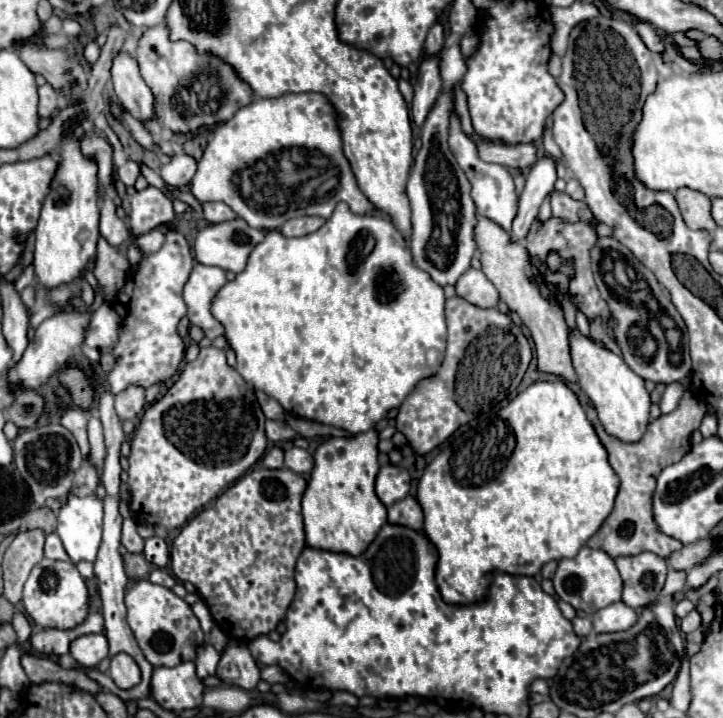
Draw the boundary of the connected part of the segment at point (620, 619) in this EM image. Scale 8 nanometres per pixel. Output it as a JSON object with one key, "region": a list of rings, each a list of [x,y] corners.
{"region":[[[623,601],[611,603],[611,605],[595,611],[595,615],[591,615],[591,623],[593,623],[593,629],[595,629],[597,633],[625,631],[625,629],[631,627],[635,621],[637,621],[635,609],[627,607]]]}

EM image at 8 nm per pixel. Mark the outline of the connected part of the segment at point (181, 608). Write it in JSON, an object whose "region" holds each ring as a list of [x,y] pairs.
{"region":[[[143,579],[133,583],[133,587],[125,591],[125,605],[127,605],[127,623],[145,659],[153,667],[161,667],[161,665],[175,667],[183,661],[185,651],[187,651],[187,659],[195,661],[195,649],[205,641],[205,635],[191,607],[181,597],[177,597],[171,589],[163,585],[155,585]]]}

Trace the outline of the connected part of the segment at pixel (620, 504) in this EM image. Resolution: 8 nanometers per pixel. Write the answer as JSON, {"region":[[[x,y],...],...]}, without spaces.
{"region":[[[687,391],[681,401],[679,407],[673,413],[661,415],[659,419],[651,421],[643,439],[639,439],[637,443],[623,443],[621,439],[615,439],[613,435],[609,435],[599,417],[597,411],[593,407],[587,407],[587,417],[591,421],[591,425],[595,427],[599,439],[603,441],[603,445],[609,451],[609,463],[615,469],[615,473],[621,479],[621,487],[615,499],[615,509],[613,513],[605,519],[605,523],[601,525],[601,529],[595,535],[595,541],[599,541],[599,549],[603,549],[609,557],[621,557],[621,555],[637,555],[643,551],[651,551],[659,557],[667,557],[669,553],[677,551],[679,547],[683,547],[683,543],[679,543],[677,539],[663,535],[653,519],[653,491],[655,491],[655,481],[659,477],[659,473],[667,467],[677,463],[689,449],[691,449],[691,433],[695,429],[699,429],[703,417],[705,417],[707,405],[703,401],[699,401],[691,391]]]}

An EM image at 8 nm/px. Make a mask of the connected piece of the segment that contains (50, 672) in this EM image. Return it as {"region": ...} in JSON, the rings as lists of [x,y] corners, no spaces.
{"region":[[[23,653],[21,655],[21,665],[29,677],[29,681],[35,683],[67,683],[67,685],[75,685],[77,689],[83,689],[87,693],[99,693],[101,685],[91,681],[83,671],[77,669],[63,669],[59,663],[47,659],[47,657],[37,657],[33,653]]]}

